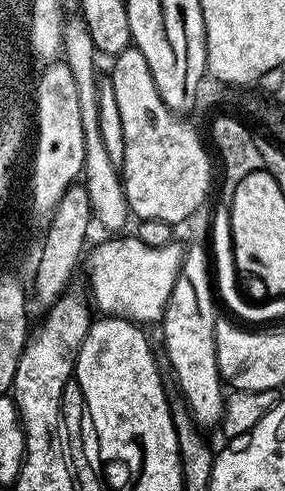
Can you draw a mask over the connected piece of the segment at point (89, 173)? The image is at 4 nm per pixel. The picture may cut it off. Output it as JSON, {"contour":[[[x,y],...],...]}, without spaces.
{"contour":[[[81,18],[68,19],[63,30],[64,62],[73,73],[77,83],[78,103],[81,105],[82,134],[85,140],[85,160],[83,161],[82,181],[88,192],[92,217],[107,230],[108,233],[117,234],[124,228],[127,218],[130,217],[130,210],[127,198],[124,196],[123,185],[118,167],[112,164],[109,154],[105,149],[105,142],[100,136],[100,121],[97,110],[97,86],[98,73],[95,74],[95,58],[97,51],[89,36],[88,28]]]}

